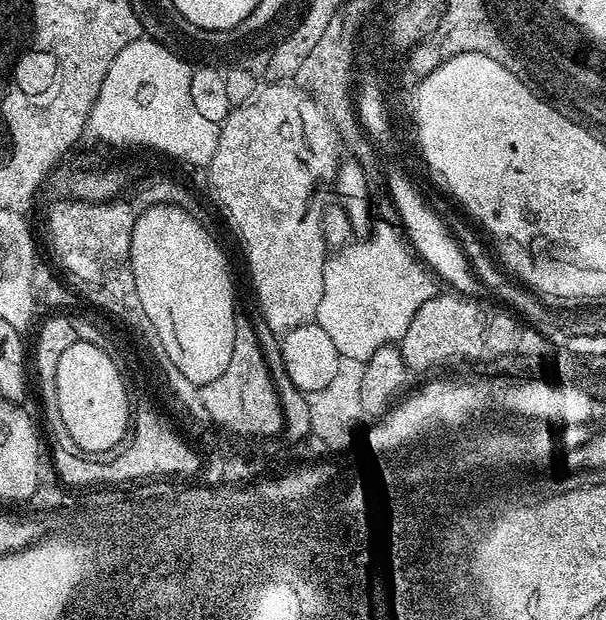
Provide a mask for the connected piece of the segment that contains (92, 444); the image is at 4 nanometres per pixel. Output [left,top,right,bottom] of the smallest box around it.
[58,339,125,453]

